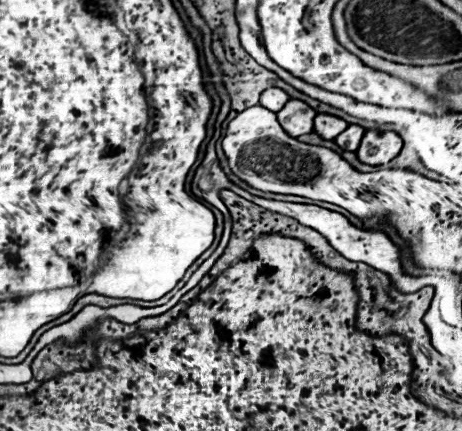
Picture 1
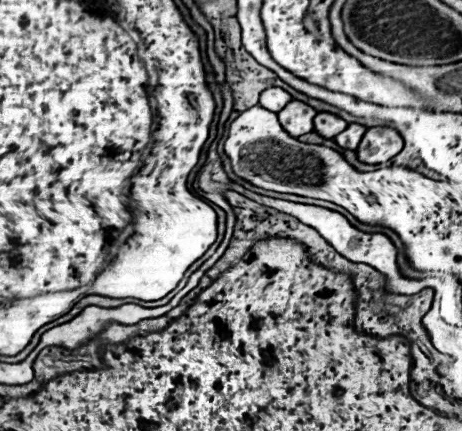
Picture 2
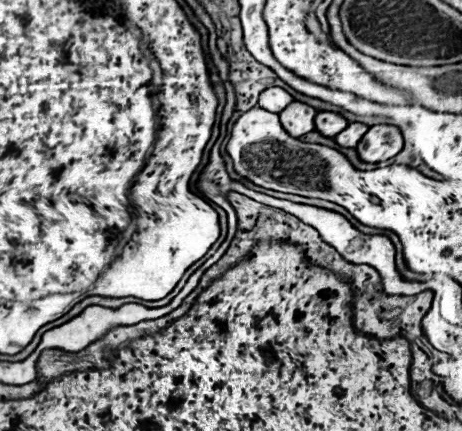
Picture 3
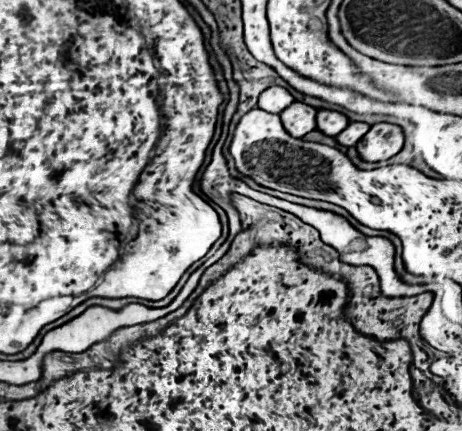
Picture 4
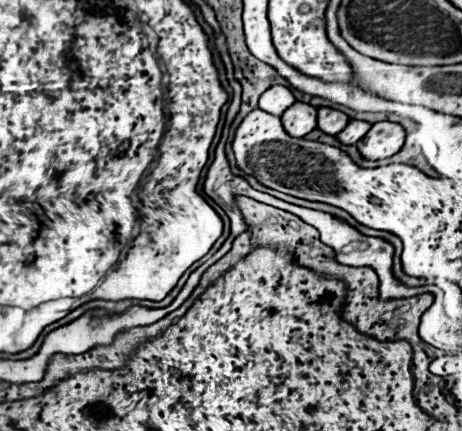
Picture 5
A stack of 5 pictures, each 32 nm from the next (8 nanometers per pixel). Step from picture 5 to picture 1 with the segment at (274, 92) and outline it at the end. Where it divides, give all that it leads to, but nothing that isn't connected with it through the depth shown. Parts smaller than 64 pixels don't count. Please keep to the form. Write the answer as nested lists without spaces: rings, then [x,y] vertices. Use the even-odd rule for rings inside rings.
[[[268,88],[266,92],[262,92],[260,96],[260,106],[268,108],[270,112],[278,112],[284,108],[284,104],[290,100],[290,96],[286,92],[282,92],[280,88]]]

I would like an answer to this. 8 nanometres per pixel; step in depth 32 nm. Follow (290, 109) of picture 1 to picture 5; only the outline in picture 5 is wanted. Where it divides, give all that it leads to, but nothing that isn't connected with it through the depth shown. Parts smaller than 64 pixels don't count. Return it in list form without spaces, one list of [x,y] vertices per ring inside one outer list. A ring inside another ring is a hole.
[[[296,102],[282,114],[282,126],[292,138],[302,138],[316,128],[316,108]]]

